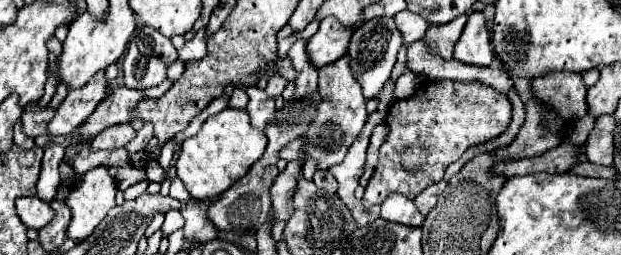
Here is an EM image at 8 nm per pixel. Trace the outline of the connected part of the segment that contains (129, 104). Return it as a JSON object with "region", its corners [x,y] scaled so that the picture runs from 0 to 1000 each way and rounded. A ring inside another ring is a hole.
{"region":[[[205,341],[182,349],[166,404],[159,404],[156,435],[143,459],[143,475],[130,498],[130,529],[137,553],[153,537],[159,514],[185,490],[185,482],[205,482],[214,467],[217,412],[233,388],[230,357],[214,357]]]}

